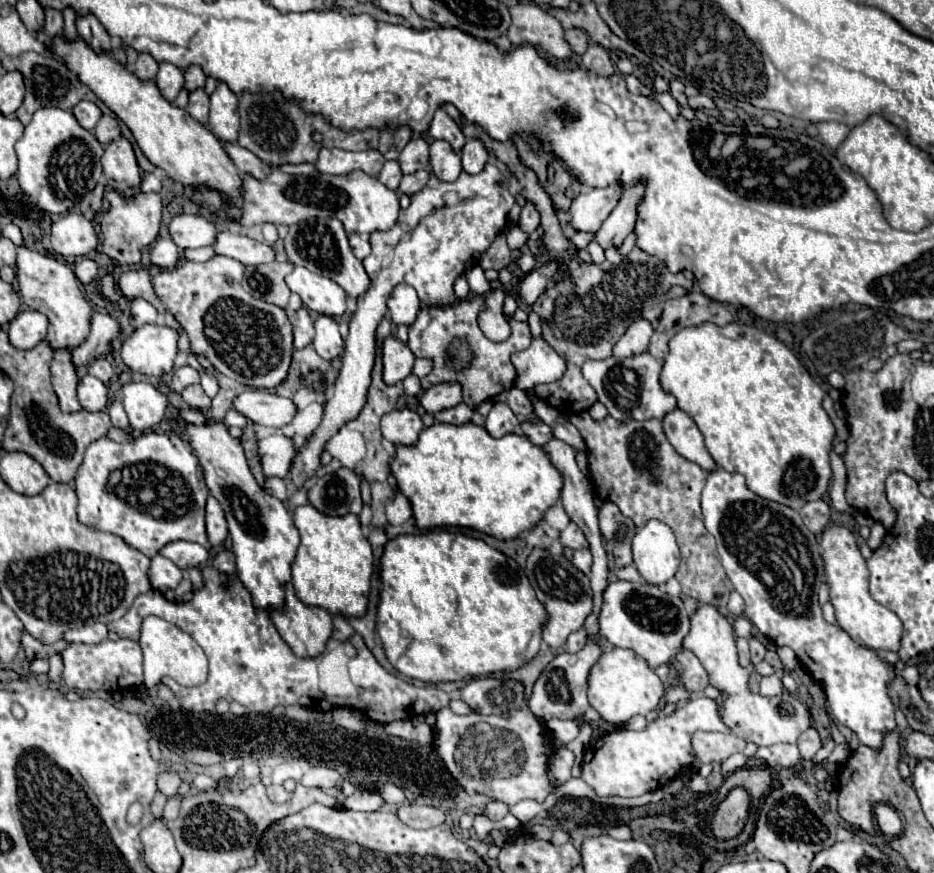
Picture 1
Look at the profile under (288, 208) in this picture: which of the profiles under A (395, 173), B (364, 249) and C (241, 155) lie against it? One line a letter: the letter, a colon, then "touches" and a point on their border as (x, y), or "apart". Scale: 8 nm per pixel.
A: touches (385, 185)
B: touches (358, 233)
C: touches (255, 176)

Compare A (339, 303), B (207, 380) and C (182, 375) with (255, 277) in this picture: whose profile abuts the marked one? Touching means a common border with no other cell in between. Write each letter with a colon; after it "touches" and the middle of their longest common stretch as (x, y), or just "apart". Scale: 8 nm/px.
A: touches (286, 281)
B: apart
C: apart

